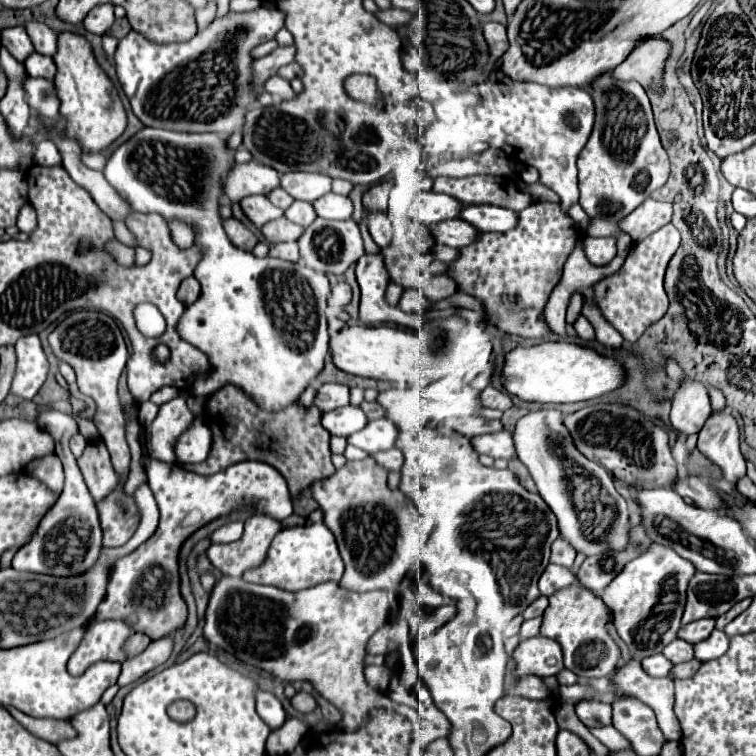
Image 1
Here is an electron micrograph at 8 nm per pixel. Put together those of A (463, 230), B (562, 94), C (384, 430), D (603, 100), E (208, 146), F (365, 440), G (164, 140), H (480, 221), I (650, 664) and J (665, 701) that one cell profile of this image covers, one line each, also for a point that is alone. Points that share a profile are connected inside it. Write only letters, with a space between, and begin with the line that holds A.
A
B
C F
D
E G
H
I
J

